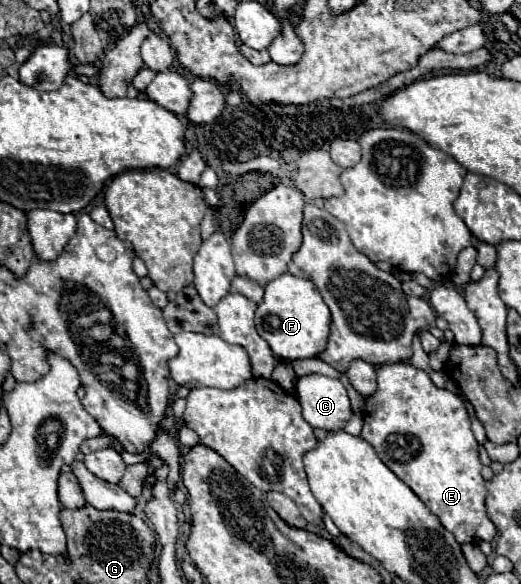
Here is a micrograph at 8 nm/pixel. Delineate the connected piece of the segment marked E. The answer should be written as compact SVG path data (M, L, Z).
M396 363L382 365L378 369L378 391L366 397L364 403L364 427L360 437L368 441L382 463L392 469L428 507L436 513L442 525L454 533L458 543L494 541L498 529L486 513L486 487L482 477L482 463L478 457L478 441L470 429L470 415L464 401L432 383L430 375L414 365Z

